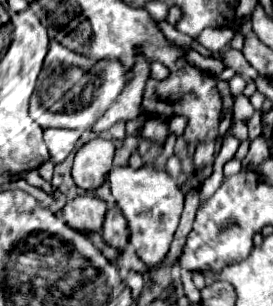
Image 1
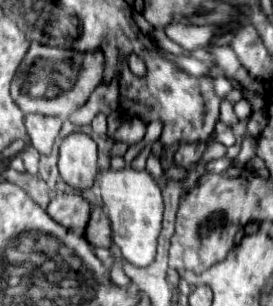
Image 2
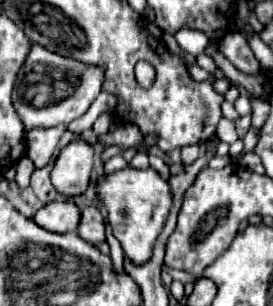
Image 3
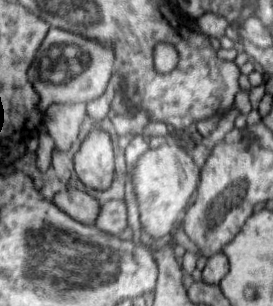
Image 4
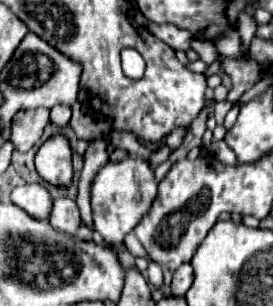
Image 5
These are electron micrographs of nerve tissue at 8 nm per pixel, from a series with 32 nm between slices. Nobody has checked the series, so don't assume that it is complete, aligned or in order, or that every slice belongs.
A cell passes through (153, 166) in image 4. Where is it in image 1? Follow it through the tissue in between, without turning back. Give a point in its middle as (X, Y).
(152, 201)

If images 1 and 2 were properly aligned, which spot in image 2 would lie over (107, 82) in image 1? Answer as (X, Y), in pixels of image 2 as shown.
(91, 68)

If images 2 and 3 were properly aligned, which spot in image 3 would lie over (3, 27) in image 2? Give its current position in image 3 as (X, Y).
(0, 25)

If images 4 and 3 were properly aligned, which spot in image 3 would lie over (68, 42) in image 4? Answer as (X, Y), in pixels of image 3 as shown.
(54, 65)

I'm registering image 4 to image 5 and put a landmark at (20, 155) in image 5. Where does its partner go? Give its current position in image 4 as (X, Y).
(60, 157)

